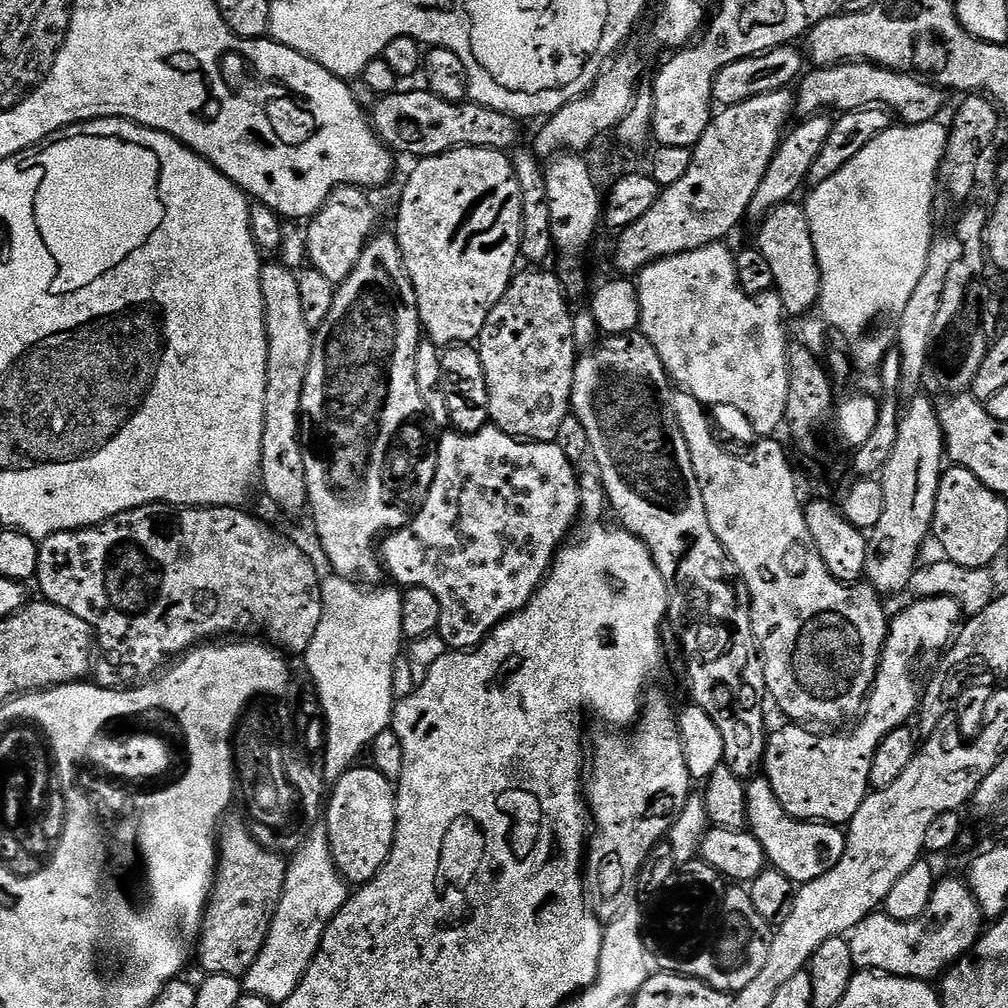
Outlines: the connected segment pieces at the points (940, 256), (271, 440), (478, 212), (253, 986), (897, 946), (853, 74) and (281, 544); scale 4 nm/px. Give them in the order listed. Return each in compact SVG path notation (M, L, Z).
M954 234L937 235L928 251L926 270L922 270L922 278L918 281L914 294L910 294L906 310L902 310L895 317L897 344L895 347L902 358L901 397L911 398L921 391L920 383L928 372L928 351L932 348L932 336L937 335L934 318L938 318L938 302L942 302L942 293L946 286L946 277L950 274L950 267L960 257L961 250Z
M280 262L265 263L260 270L268 353L266 354L266 410L264 411L262 454L260 455L258 480L259 483L264 483L265 494L278 507L285 508L288 512L300 512L305 511L308 503L306 462L302 462L302 446L300 445L300 417L302 415L300 407L302 406L302 390L306 386L306 370L310 370L314 329L306 326L306 318L302 315L302 302L296 272L293 269L288 269L284 264L276 263Z
M460 147L440 155L419 159L410 172L404 189L400 192L400 209L396 212L396 229L394 235L406 266L406 274L414 286L416 309L420 315L420 326L423 335L431 340L437 348L443 350L457 344L472 344L479 341L482 326L486 326L486 318L490 318L490 310L506 294L512 285L512 278L517 271L516 260L521 259L520 239L522 238L522 194L518 190L518 178L512 169L512 161L504 152L495 152L492 148Z
M316 827L320 828L314 829L309 836L305 835L300 847L287 861L284 892L280 895L280 905L272 915L266 942L254 966L250 966L242 978L242 988L247 995L267 1000L272 1006L286 1002L286 998L294 994L298 982L302 982L316 957L326 926L342 910L350 895L349 885L337 870L332 857L327 827Z
M941 879L932 892L930 906L917 920L895 920L887 914L873 914L858 922L846 937L852 967L886 976L935 981L976 945L982 935L980 920L980 907L967 883L963 879Z
M835 64L832 68L816 68L806 76L799 81L801 84L796 92L795 106L795 111L801 112L799 115L804 118L832 110L828 108L837 108L837 113L843 114L859 108L879 106L887 108L899 119L901 116L904 124L921 124L936 120L944 108L945 93L935 84L915 74L895 72L893 68L880 68L877 64Z
M144 504L79 532L56 532L39 541L35 579L40 584L39 595L49 604L78 614L82 622L92 627L98 645L95 683L117 690L139 688L173 658L201 642L233 634L259 634L288 654L307 652L310 638L314 638L318 622L322 622L321 573L316 573L311 558L294 541L275 536L266 521L244 510L240 506L190 508Z

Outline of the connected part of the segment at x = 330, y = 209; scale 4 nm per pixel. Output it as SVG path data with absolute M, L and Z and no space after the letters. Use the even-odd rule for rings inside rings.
M347 184L344 188L336 188L327 198L315 216L307 221L308 256L311 267L317 268L325 278L339 286L358 266L358 258L362 258L369 240L376 228L376 208L367 191Z

